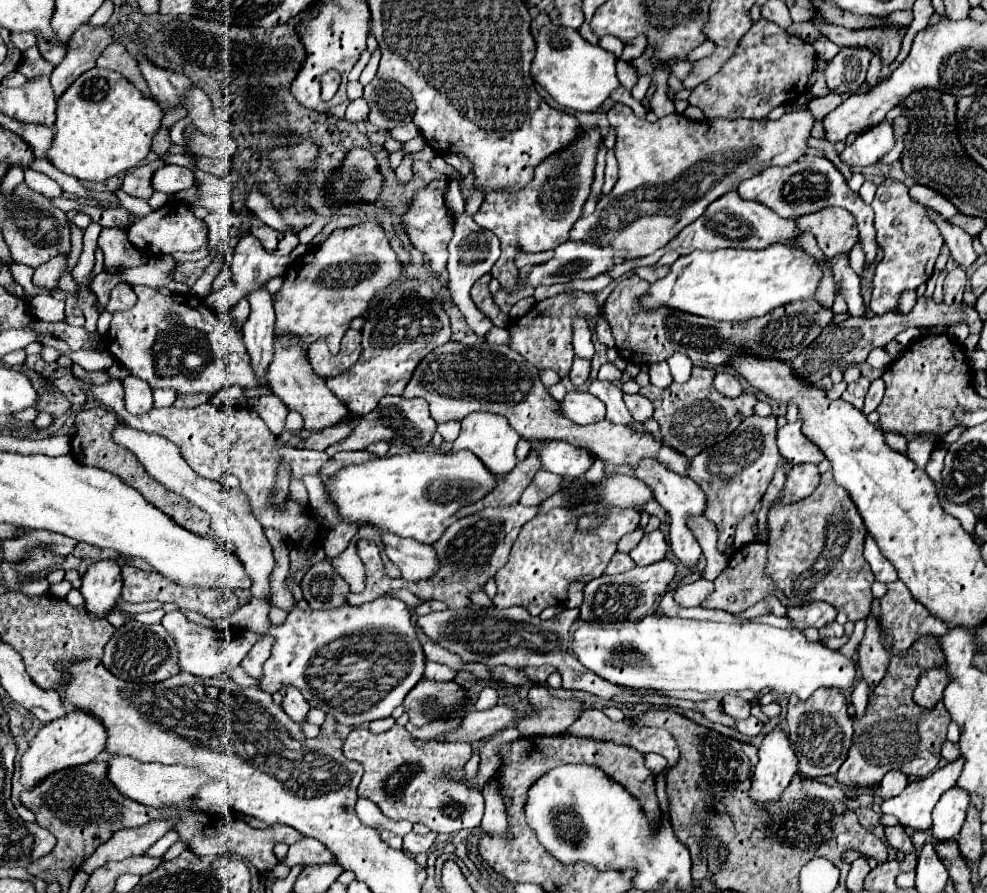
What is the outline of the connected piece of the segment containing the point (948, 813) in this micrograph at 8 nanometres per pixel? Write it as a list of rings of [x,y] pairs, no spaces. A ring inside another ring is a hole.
[[[951,787],[941,795],[937,807],[933,809],[933,827],[931,833],[935,841],[947,841],[959,835],[963,821],[967,817],[967,809],[971,803],[969,791],[961,791],[961,787]]]

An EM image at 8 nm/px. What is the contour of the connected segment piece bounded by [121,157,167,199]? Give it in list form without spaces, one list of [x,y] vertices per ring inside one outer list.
[[[161,157],[155,159],[155,161],[151,161],[151,163],[139,165],[137,169],[133,169],[133,171],[129,171],[129,173],[125,175],[121,189],[123,189],[127,195],[141,197],[141,199],[149,199],[149,197],[155,193],[155,189],[153,189],[153,185],[151,185],[151,179],[153,179],[155,171],[161,169],[161,167],[165,167],[165,165],[167,165],[167,163],[165,163],[165,159],[161,159]]]

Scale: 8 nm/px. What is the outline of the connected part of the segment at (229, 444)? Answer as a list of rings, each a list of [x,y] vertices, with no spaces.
[[[109,377],[109,381],[95,385],[89,383],[89,391],[93,397],[105,405],[109,411],[113,411],[123,423],[129,427],[161,435],[169,441],[173,441],[179,449],[183,459],[191,465],[195,473],[207,479],[221,479],[221,475],[235,475],[241,481],[241,489],[247,493],[253,515],[263,527],[273,527],[277,529],[285,539],[293,541],[301,549],[313,547],[317,541],[321,543],[323,537],[319,537],[319,527],[309,529],[309,523],[313,521],[307,513],[305,507],[297,501],[285,501],[285,505],[275,507],[271,503],[271,497],[275,493],[275,481],[277,481],[277,471],[285,463],[291,469],[293,479],[303,479],[305,475],[315,475],[321,477],[323,483],[329,483],[333,479],[331,475],[325,477],[321,475],[323,463],[329,459],[325,451],[315,451],[315,449],[297,449],[281,443],[265,425],[265,421],[259,417],[259,413],[253,407],[239,407],[239,409],[219,409],[211,403],[197,405],[193,409],[175,409],[175,407],[165,407],[165,409],[151,409],[143,415],[131,415],[125,409],[123,403],[123,385],[119,379]]]

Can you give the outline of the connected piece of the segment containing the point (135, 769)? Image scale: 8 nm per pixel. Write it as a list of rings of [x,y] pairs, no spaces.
[[[115,755],[107,763],[107,775],[113,785],[117,785],[117,791],[121,795],[143,803],[143,805],[153,805],[153,807],[163,807],[167,803],[177,803],[183,799],[193,797],[203,783],[209,781],[201,771],[195,771],[191,767],[183,765],[163,765],[163,763],[141,763],[135,761],[133,757],[119,757]]]

